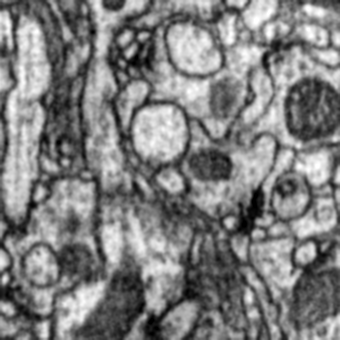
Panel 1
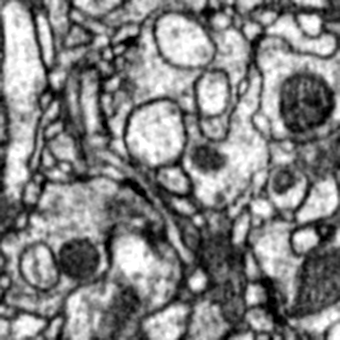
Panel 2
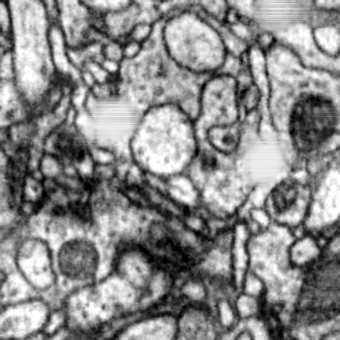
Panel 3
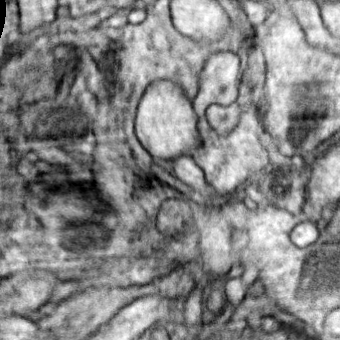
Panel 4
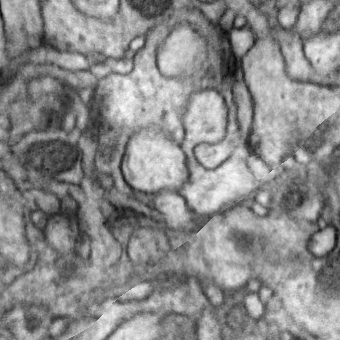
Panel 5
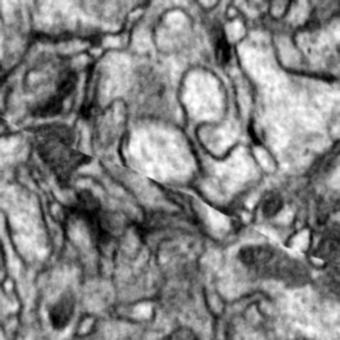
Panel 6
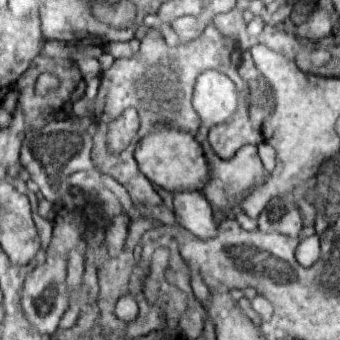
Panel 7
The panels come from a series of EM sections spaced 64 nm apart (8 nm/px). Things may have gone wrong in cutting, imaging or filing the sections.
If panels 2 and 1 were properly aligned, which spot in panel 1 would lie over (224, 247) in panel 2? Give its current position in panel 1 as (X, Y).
(224, 255)

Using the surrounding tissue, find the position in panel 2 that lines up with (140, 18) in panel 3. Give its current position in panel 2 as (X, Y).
(128, 15)

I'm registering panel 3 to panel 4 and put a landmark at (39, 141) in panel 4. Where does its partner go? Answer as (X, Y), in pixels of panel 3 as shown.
(41, 160)

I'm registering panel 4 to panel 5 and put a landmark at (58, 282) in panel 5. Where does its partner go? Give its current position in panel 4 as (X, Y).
(69, 248)

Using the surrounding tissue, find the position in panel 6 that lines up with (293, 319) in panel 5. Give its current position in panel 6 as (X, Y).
(290, 327)

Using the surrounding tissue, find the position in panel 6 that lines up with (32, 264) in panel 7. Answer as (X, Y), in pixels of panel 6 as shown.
(48, 270)

